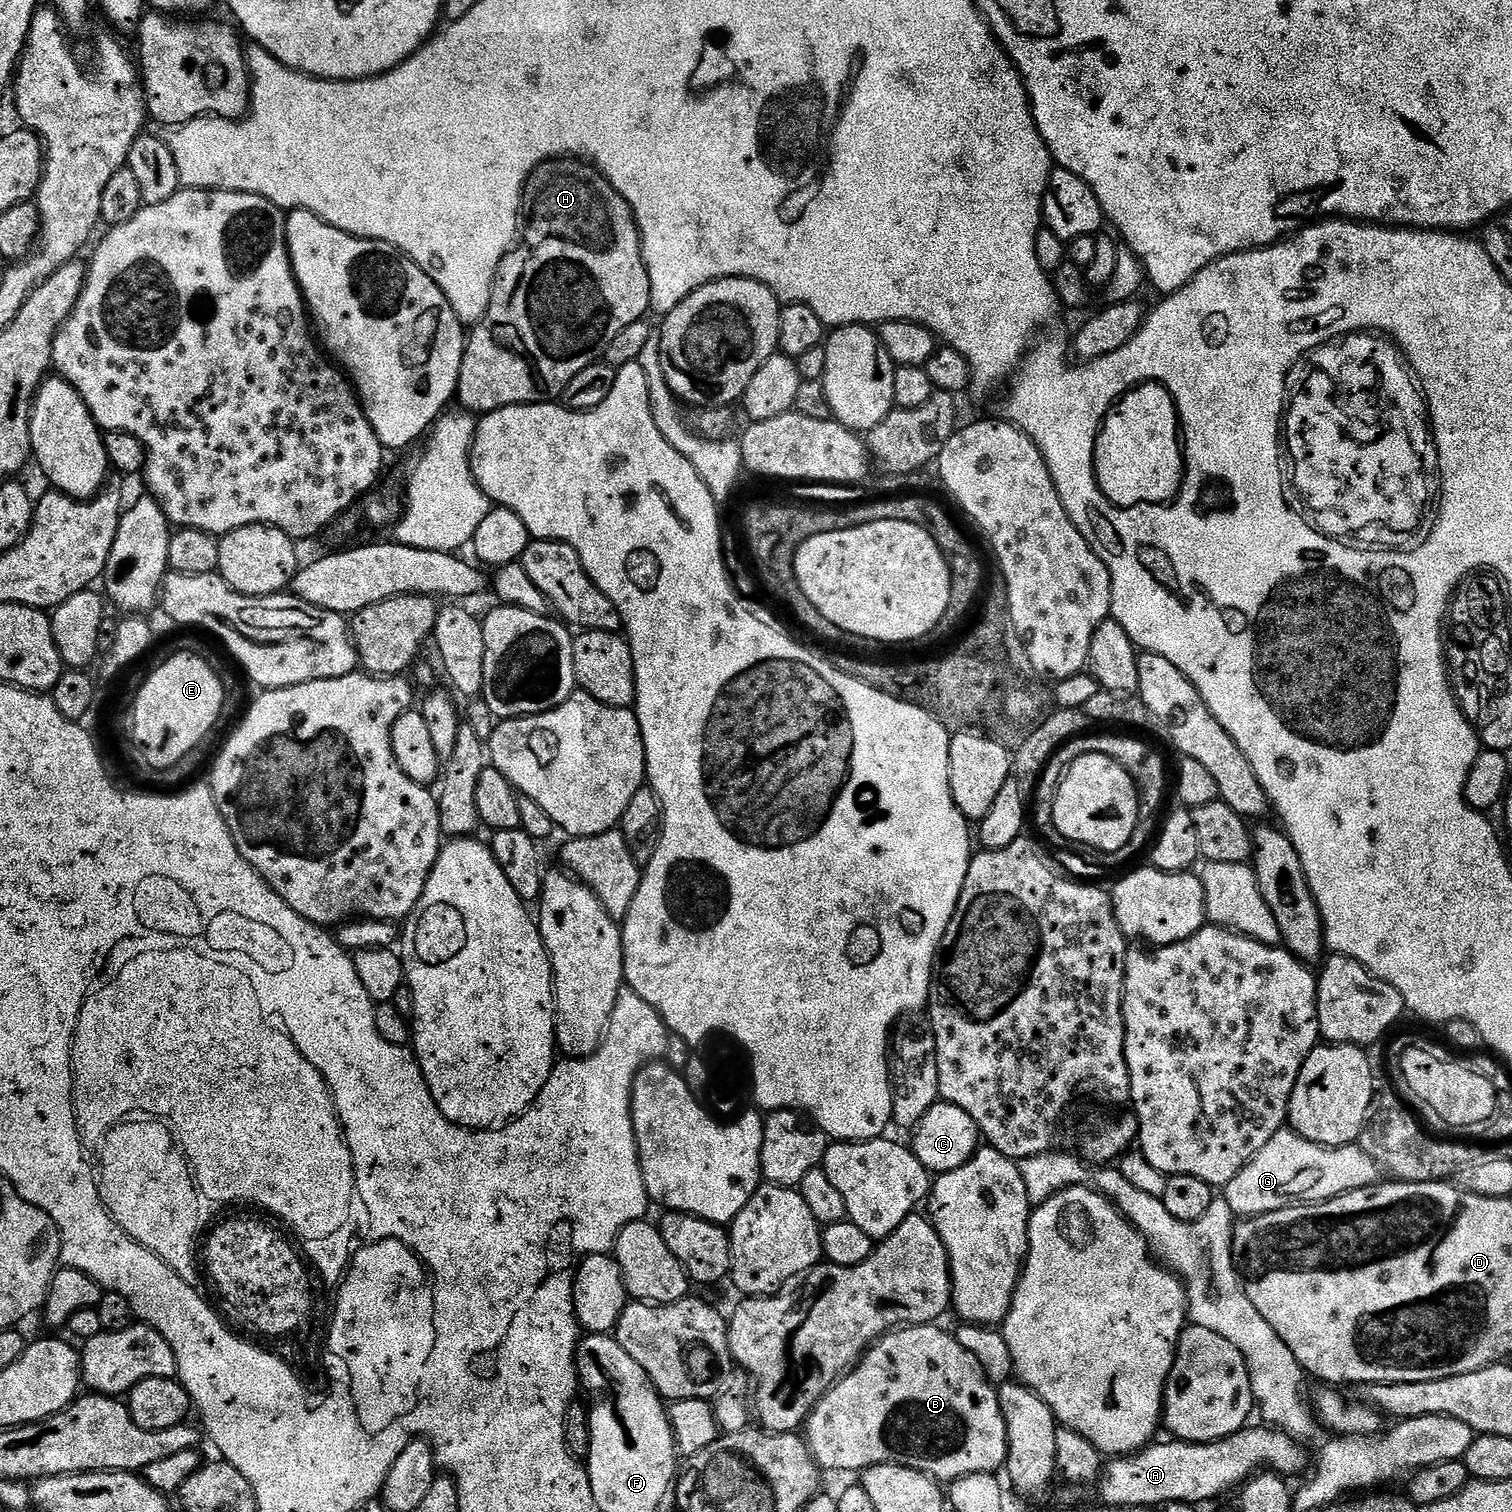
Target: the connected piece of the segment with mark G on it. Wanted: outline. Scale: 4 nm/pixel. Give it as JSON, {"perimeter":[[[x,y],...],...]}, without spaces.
{"perimeter":[[[1281,1130],[1222,1190],[1233,1215],[1247,1218],[1272,1213],[1297,1202],[1332,1200],[1359,1188],[1371,1188],[1381,1179],[1381,1169],[1358,1146],[1322,1148],[1297,1132]]]}

